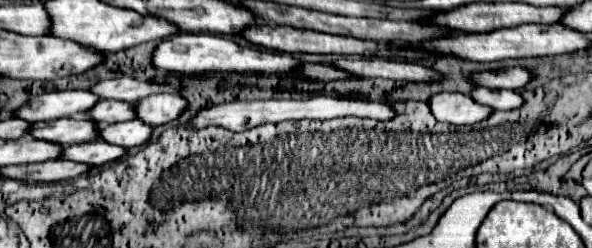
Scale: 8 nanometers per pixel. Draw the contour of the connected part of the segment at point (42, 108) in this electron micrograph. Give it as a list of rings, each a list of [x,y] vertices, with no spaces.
[[[53,91],[33,97],[29,105],[17,113],[17,117],[29,123],[73,117],[91,111],[99,101],[101,99],[91,91]]]

